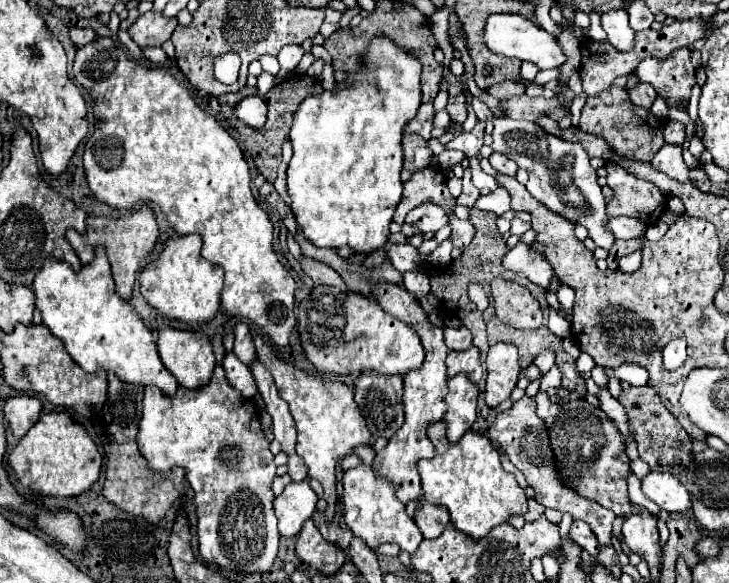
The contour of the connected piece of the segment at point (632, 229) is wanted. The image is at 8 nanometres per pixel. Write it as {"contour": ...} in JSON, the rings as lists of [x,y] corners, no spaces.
{"contour":[[[611,218],[611,232],[615,234],[615,238],[623,238],[623,240],[631,240],[631,238],[641,238],[643,232],[647,230],[647,226],[641,220],[633,220],[633,218]]]}

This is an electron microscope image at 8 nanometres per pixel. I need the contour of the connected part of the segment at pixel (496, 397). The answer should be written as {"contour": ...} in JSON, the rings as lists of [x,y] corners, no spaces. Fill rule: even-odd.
{"contour":[[[505,342],[493,344],[487,352],[485,362],[487,362],[485,402],[489,408],[495,408],[511,396],[511,390],[517,384],[517,378],[521,372],[517,348]]]}

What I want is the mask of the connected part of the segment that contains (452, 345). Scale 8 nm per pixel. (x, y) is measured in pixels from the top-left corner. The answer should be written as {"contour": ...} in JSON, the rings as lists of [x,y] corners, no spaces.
{"contour":[[[461,326],[461,328],[443,328],[445,332],[445,344],[449,350],[467,350],[471,342],[471,332]]]}

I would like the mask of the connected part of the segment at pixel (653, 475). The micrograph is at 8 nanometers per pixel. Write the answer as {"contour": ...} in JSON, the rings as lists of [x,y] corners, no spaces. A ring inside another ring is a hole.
{"contour":[[[649,472],[645,478],[641,478],[641,490],[661,510],[683,514],[691,508],[691,494],[685,490],[679,478],[669,472]]]}

